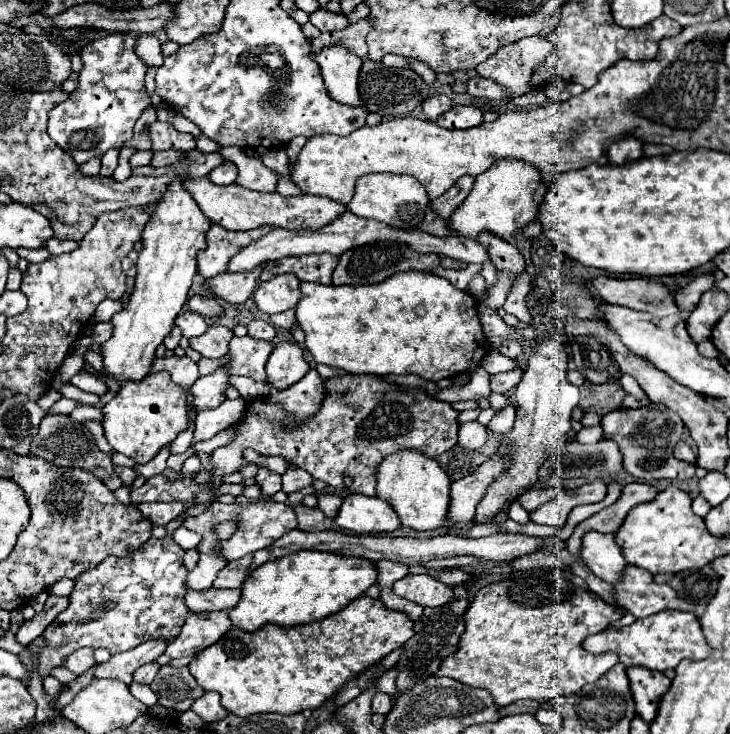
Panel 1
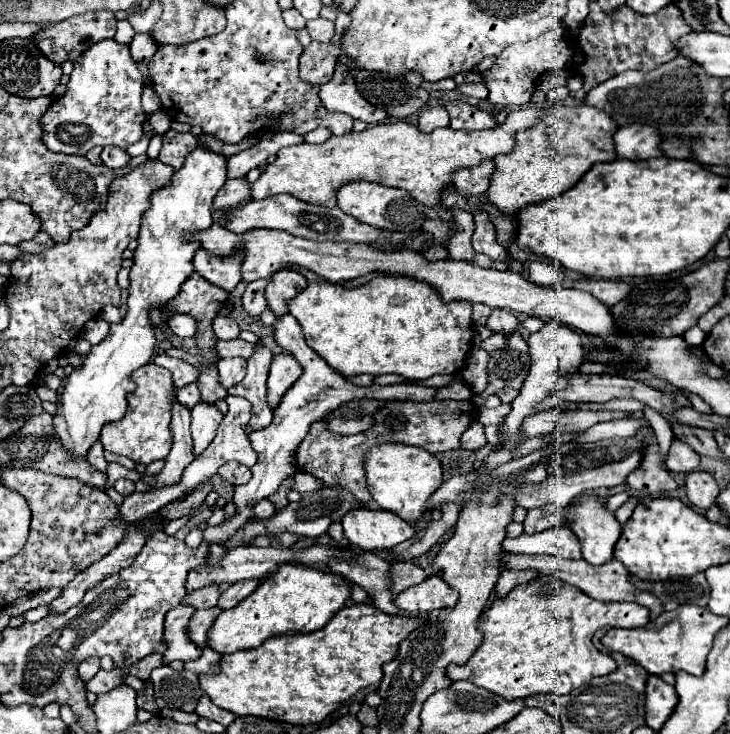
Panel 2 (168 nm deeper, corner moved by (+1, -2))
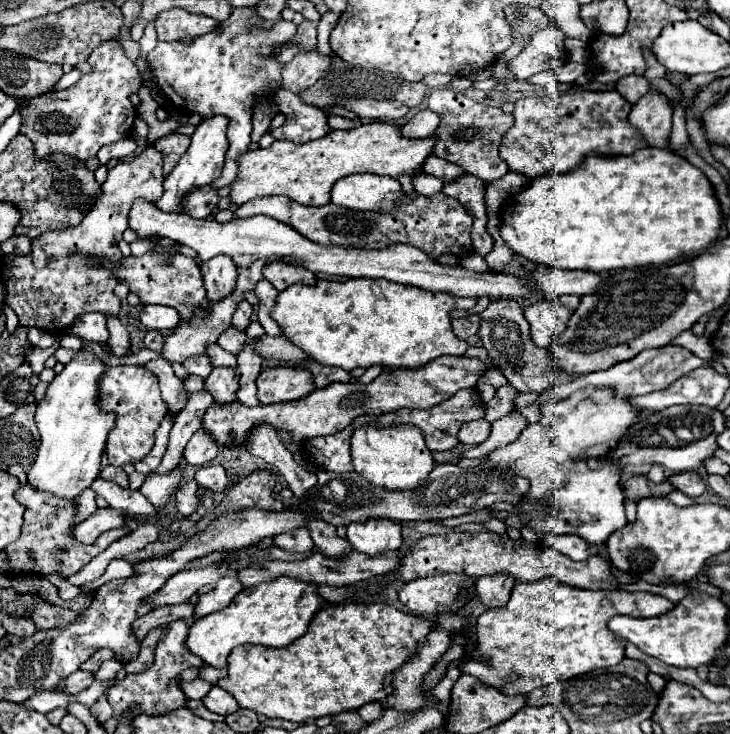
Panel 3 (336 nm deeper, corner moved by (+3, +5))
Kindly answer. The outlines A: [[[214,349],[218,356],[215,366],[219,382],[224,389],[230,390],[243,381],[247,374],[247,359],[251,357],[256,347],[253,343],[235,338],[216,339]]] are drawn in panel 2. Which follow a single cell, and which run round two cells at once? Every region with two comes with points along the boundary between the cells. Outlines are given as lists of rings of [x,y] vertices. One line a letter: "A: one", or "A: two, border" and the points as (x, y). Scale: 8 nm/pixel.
A: two, border (218, 358), (237, 356), (246, 359)

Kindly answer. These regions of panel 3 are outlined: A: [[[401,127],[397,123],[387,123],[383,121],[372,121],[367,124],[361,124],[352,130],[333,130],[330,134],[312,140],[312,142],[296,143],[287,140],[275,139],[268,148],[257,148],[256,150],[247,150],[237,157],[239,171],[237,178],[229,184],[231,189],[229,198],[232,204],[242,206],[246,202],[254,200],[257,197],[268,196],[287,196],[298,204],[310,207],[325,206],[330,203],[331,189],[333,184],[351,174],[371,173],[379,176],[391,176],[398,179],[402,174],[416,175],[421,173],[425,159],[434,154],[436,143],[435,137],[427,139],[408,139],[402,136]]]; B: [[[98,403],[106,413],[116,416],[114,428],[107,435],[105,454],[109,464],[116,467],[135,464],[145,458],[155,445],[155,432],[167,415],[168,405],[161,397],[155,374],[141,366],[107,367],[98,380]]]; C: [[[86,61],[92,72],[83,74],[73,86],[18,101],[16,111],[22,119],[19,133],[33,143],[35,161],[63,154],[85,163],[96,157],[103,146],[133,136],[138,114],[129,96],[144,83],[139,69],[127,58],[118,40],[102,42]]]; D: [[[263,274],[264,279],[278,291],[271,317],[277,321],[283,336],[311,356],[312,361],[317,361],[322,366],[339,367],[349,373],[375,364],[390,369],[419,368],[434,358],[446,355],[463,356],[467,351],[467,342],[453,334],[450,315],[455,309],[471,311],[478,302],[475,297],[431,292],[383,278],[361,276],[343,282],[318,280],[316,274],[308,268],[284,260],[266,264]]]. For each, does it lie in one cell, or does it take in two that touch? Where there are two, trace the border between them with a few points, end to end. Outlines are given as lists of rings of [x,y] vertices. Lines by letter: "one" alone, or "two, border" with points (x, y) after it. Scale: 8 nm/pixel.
A: one
B: one
C: one
D: two, border (318, 281), (314, 284), (304, 282), (291, 283), (278, 292)

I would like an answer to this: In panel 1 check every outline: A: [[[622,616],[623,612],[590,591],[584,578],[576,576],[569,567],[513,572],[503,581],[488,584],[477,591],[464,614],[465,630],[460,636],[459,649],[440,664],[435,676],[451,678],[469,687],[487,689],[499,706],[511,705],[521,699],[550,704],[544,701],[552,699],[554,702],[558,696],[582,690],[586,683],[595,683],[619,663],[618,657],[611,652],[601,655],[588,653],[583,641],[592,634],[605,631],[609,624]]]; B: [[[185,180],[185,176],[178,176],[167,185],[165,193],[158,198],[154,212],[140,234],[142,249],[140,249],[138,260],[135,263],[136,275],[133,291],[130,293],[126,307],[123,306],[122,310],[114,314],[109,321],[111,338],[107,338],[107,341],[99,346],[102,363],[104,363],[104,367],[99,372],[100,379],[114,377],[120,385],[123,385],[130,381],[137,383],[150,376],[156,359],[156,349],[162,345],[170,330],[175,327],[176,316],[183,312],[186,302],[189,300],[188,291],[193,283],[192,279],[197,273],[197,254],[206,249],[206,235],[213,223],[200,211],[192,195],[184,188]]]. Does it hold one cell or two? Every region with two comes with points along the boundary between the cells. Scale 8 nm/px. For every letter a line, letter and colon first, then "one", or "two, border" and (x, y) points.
A: one
B: one

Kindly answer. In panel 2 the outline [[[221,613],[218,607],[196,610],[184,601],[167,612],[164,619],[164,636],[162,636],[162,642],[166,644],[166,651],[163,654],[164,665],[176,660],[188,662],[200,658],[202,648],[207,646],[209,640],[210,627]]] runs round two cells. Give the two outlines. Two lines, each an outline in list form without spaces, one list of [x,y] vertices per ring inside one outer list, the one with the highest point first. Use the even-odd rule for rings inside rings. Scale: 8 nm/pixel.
[[[182,601],[166,613],[165,631],[162,636],[162,642],[166,644],[163,654],[164,665],[176,660],[188,662],[200,658],[202,648],[196,647],[188,637],[188,623],[195,610],[193,606]]]
[[[218,607],[195,610],[188,623],[188,637],[196,644],[196,647],[204,648],[207,646],[210,627],[213,626],[217,616],[221,613]]]

